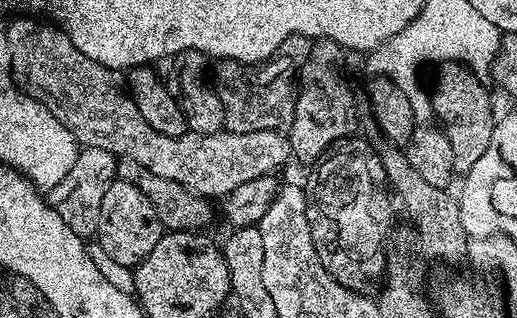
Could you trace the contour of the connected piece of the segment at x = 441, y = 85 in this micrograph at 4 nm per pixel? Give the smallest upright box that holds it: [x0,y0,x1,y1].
[430,60,496,174]

